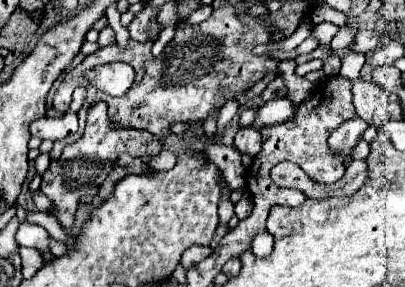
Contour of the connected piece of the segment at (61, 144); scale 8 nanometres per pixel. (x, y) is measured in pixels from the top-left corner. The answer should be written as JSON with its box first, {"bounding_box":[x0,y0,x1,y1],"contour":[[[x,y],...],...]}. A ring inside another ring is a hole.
{"bounding_box":[50,132,81,160],"contour":[[[77,132],[71,137],[54,142],[52,152],[50,152],[50,158],[52,158],[52,160],[58,160],[58,158],[60,158],[60,154],[62,154],[62,150],[64,150],[64,147],[68,144],[76,142],[80,137],[81,132]]]}

